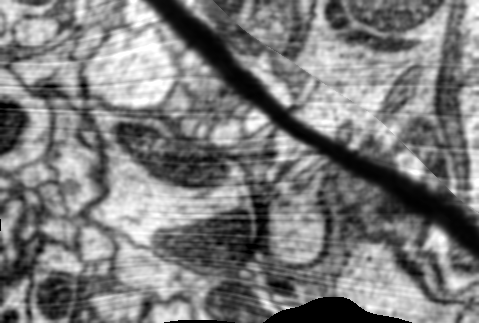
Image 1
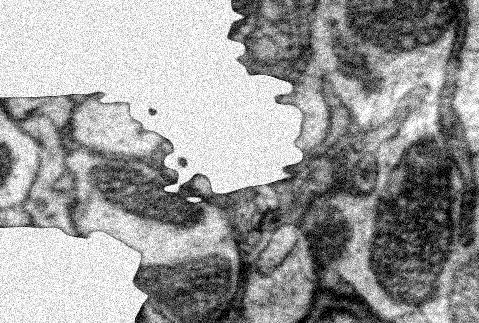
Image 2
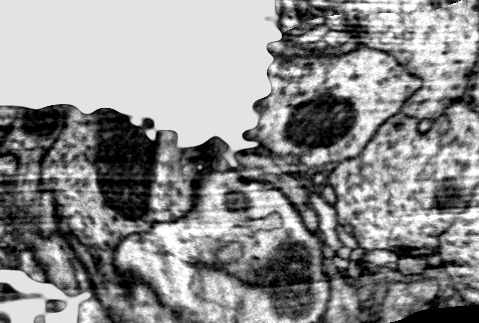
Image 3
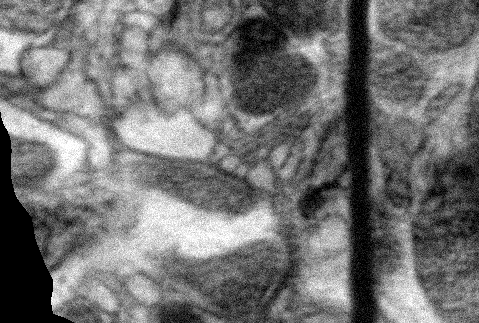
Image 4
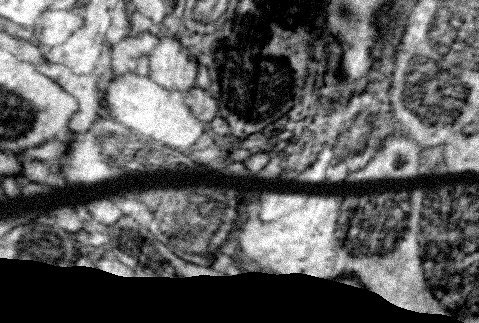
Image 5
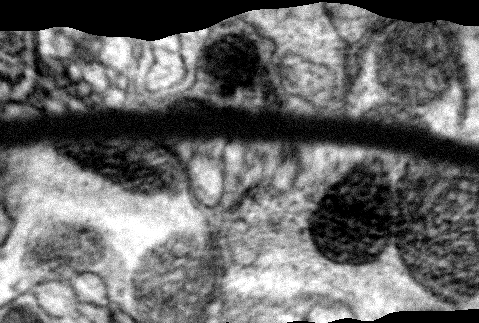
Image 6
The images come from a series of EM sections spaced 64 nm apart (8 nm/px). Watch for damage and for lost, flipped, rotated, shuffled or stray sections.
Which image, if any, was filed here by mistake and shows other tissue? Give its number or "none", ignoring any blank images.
3

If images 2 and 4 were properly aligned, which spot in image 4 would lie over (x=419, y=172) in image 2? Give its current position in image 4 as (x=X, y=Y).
(x=456, y=199)

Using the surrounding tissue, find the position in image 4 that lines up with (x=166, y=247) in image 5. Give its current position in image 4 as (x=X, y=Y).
(x=218, y=318)

